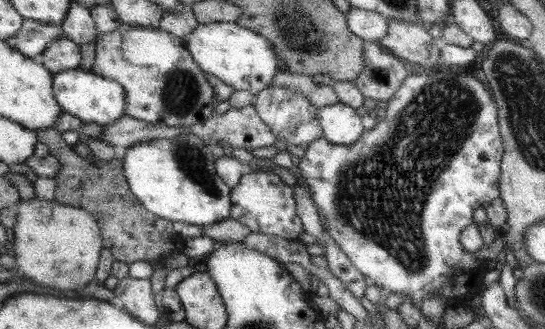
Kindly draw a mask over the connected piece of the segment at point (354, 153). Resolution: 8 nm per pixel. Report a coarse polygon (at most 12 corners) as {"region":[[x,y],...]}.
{"region":[[408,76],[352,144],[298,167],[324,232],[419,306],[476,270],[499,189],[496,106]]}

